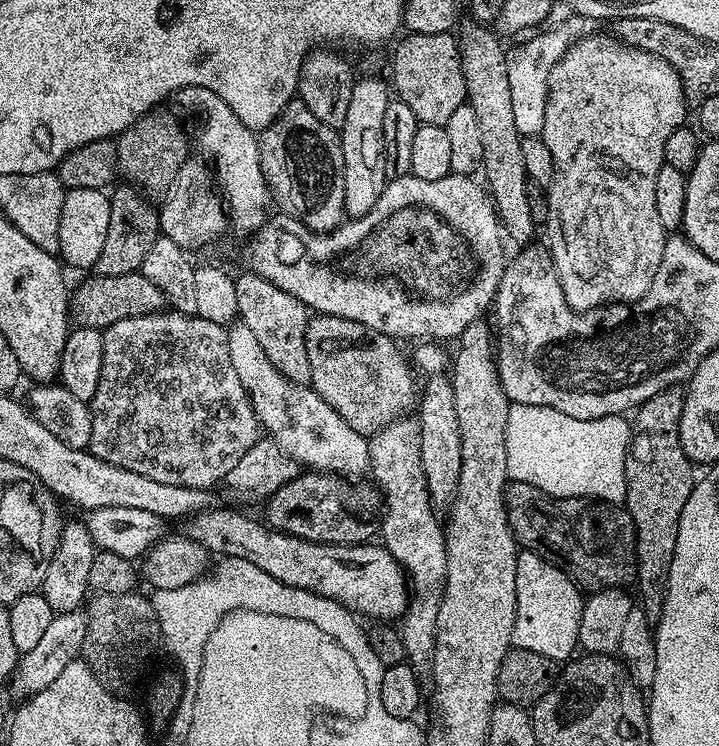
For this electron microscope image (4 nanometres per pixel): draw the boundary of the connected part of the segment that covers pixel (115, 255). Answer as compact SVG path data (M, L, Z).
M127 187L111 193L110 226L106 230L106 242L102 242L102 254L98 254L98 262L94 266L97 276L118 278L118 274L139 272L146 250L150 250L162 234L157 205L139 187Z

